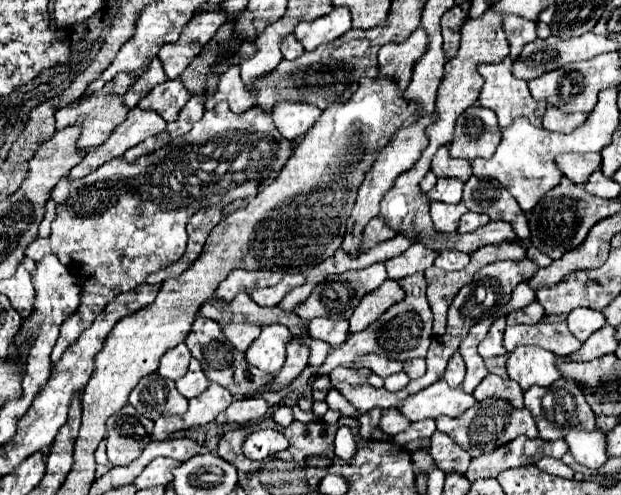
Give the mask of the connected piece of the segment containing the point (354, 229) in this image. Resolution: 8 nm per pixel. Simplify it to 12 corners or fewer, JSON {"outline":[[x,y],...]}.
{"outline":[[437,114],[407,122],[357,192],[343,250],[355,258],[367,222],[397,176],[425,150]]}

